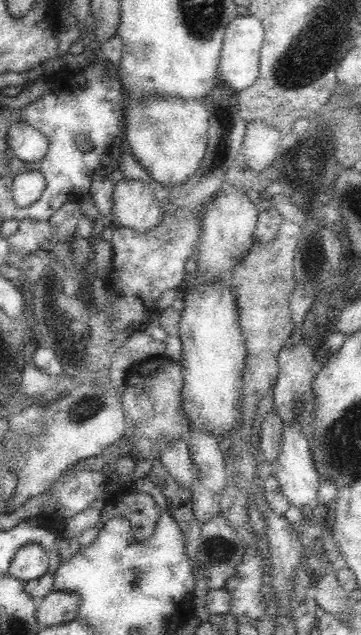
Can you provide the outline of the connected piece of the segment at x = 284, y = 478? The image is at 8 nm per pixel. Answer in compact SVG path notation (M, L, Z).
M299 424L284 425L279 453L275 462L269 466L268 472L276 477L282 494L289 503L296 504L296 506L306 506L306 504L314 502L320 479L318 479L318 473L314 467L308 435L302 426Z

